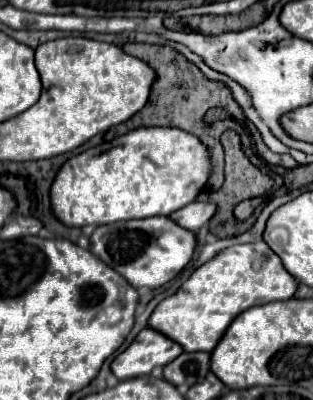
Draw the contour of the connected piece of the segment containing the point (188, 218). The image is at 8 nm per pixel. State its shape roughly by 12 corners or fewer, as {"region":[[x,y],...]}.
{"region":[[191,202],[171,220],[197,232],[215,214],[209,202]]}

